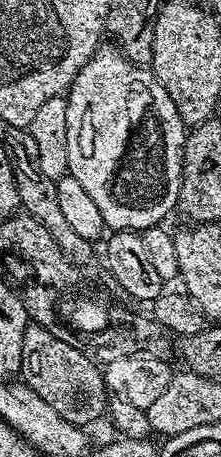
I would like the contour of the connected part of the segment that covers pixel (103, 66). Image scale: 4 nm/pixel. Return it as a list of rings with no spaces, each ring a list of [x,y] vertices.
[[[98,47],[97,52],[79,70],[67,93],[67,162],[68,175],[79,178],[95,206],[103,213],[106,229],[113,232],[145,232],[162,223],[165,215],[177,207],[183,146],[187,126],[148,67],[132,64],[116,47]]]

